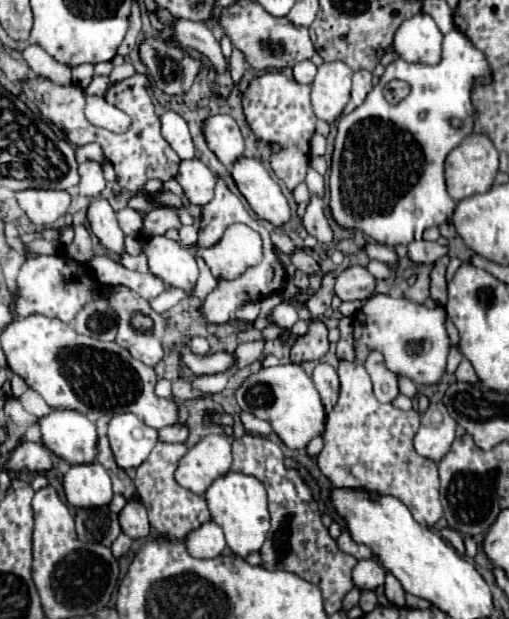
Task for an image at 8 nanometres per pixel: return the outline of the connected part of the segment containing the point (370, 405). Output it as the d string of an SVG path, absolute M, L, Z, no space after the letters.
M342 359L338 375L340 397L326 421L324 449L318 455L320 471L338 489L362 489L396 497L410 509L418 523L432 527L443 516L438 497L438 467L412 447L412 437L420 427L418 411L402 411L380 403L372 393L372 381L364 365Z

